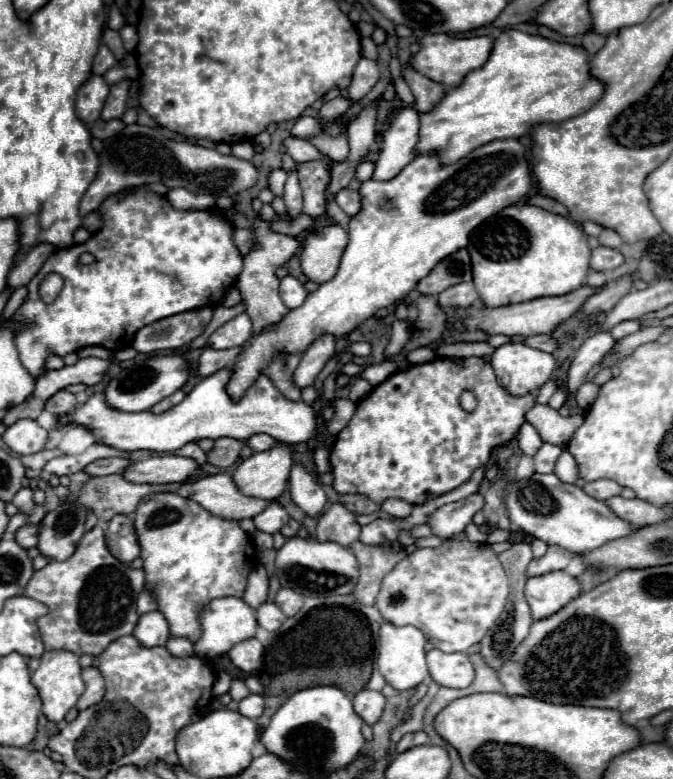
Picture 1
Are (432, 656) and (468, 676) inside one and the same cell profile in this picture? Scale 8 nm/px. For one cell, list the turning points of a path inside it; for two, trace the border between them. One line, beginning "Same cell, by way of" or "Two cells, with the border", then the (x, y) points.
Same cell, by way of (442, 673), (454, 679)

